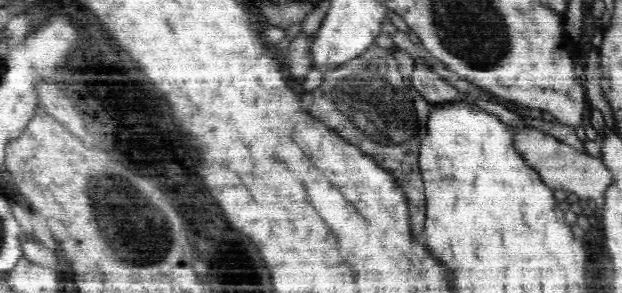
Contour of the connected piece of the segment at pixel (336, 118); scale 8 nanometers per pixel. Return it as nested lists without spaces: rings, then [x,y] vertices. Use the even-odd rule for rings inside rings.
[[[373,43],[347,66],[325,73],[325,104],[311,104],[309,112],[341,134],[349,144],[369,154],[381,168],[389,170],[409,200],[411,228],[415,238],[423,238],[425,226],[425,193],[419,166],[421,141],[433,105],[412,85],[405,85],[399,73],[393,49]],[[349,100],[349,102],[343,102]],[[373,134],[373,136],[371,136]]]

